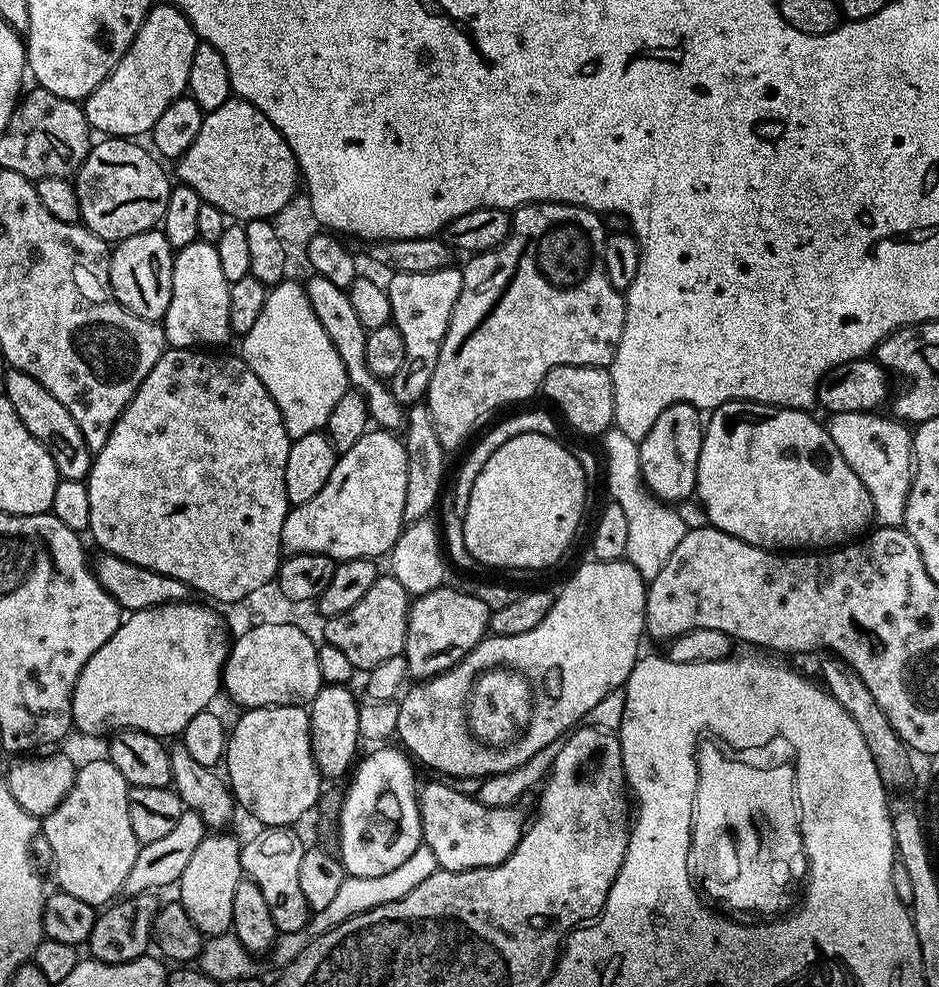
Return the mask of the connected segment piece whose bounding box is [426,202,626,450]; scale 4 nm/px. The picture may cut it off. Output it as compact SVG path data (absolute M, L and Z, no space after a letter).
M537 202L521 204L511 213L512 228L503 244L471 257L468 265L463 265L464 281L458 302L454 306L454 314L450 314L450 326L446 330L446 338L442 342L442 350L438 350L438 366L434 366L434 378L430 378L430 386L426 403L430 410L430 422L434 422L434 434L438 434L438 442L446 450L456 448L491 412L499 410L503 404L516 404L519 400L528 400L535 392L541 391L546 374L558 366L586 366L587 368L608 368L614 354L618 350L618 342L622 338L624 325L625 297L621 289L615 288L606 274L604 261L604 242L606 233L601 220L601 213L580 204L553 204Z

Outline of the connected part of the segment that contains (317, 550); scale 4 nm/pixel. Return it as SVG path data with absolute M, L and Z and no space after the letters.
M369 430L362 438L358 438L358 442L354 442L354 446L350 446L350 450L346 450L336 461L334 470L330 474L330 478L326 478L326 486L322 486L322 490L318 490L318 494L314 494L314 498L310 498L310 502L302 502L295 506L289 507L288 517L282 526L282 542L281 549L287 555L294 554L326 554L334 561L353 560L354 558L380 558L380 555L391 553L394 542L398 542L400 533L404 531L406 525L404 522L404 511L406 510L406 450L404 449L403 439L399 435L393 434L388 430Z

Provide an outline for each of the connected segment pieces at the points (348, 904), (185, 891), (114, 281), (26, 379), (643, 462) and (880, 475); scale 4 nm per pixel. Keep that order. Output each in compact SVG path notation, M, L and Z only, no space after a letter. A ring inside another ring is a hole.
M421 846L418 850L414 850L414 854L410 854L410 858L406 858L406 862L402 862L402 866L390 870L390 874L378 874L378 878L358 878L345 875L342 886L338 889L338 895L322 910L309 915L308 927L297 932L282 932L277 935L274 945L277 969L283 970L290 962L294 962L294 958L298 958L298 954L302 954L306 946L310 946L313 938L326 934L334 926L358 914L366 914L378 906L386 906L386 902L398 902L398 898L406 898L406 894L410 894L414 886L422 886L422 882L426 882L426 878L430 878L430 874L436 871L438 871L438 865L434 854L427 846Z
M216 830L205 834L202 842L198 842L198 850L190 857L186 870L182 870L182 878L178 882L180 896L178 903L190 914L190 922L200 931L201 936L223 936L231 929L234 918L234 890L238 890L238 882L242 878L240 866L241 841L235 840L224 830Z
M160 230L134 234L134 238L119 241L111 249L108 261L110 286L116 301L138 318L163 321L172 293L173 255L174 249L168 245L167 238Z
M9 368L6 374L6 386L2 394L14 406L18 418L22 418L22 426L46 446L50 458L54 458L54 466L65 480L87 481L88 472L92 468L94 453L86 446L86 438L82 438L82 430L78 430L78 422L74 422L74 414L38 382L38 378L30 378L30 374Z
M694 405L666 406L666 410L658 414L654 426L650 426L650 434L639 441L641 476L652 495L665 502L677 502L695 493L698 454L702 450L703 437L702 412Z
M834 412L827 417L826 427L838 454L846 458L846 466L862 478L862 486L870 494L874 520L882 528L898 528L906 514L906 498L910 494L914 457L911 439L904 438L892 444L891 415L880 416L876 412Z

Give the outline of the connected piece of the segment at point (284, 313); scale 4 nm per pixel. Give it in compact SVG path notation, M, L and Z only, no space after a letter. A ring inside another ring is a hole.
M269 291L266 306L262 306L262 314L254 322L254 327L242 338L244 344L238 349L239 355L258 374L258 382L266 386L270 398L278 406L282 414L282 422L286 426L289 440L302 438L302 434L318 432L328 427L330 410L334 410L338 398L349 391L348 375L342 366L342 358L338 358L338 350L328 348L330 338L326 338L326 330L322 328L288 328L288 292Z

